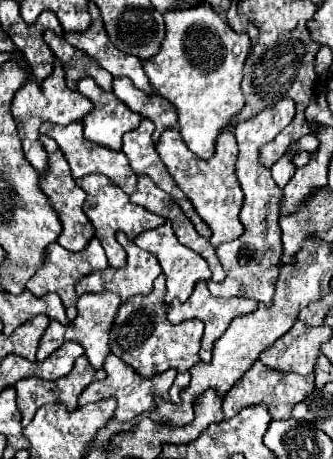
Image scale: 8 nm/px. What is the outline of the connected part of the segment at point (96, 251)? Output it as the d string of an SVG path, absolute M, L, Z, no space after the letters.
M93 237L93 239L89 241L89 245L87 245L83 251L79 251L79 253L69 253L69 251L63 249L59 243L53 243L53 245L49 245L49 249L45 251L43 267L35 273L35 277L31 277L31 281L27 283L27 289L29 289L33 295L37 295L37 297L43 297L43 295L47 295L47 293L57 293L57 295L61 297L65 309L67 309L69 321L73 321L73 319L77 317L77 307L75 307L75 303L77 303L75 283L77 283L83 275L91 273L93 269L105 269L105 265L109 267L107 257L105 257L105 251L103 251L101 243L97 241L97 237Z

